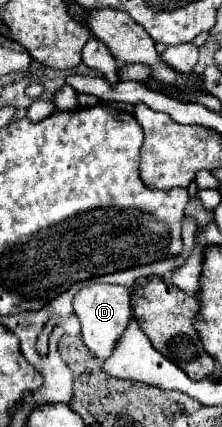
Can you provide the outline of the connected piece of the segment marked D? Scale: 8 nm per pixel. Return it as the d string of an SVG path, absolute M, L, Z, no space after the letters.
M93 283L85 289L81 289L75 299L73 299L75 315L81 321L81 331L83 331L83 341L87 349L101 361L111 357L119 337L123 335L123 329L127 329L129 321L133 319L133 309L131 309L131 289L129 287L119 287L119 285L101 285Z

